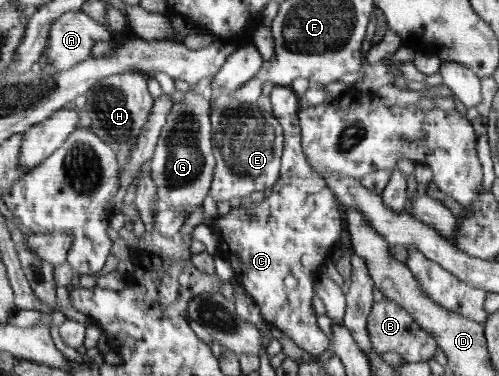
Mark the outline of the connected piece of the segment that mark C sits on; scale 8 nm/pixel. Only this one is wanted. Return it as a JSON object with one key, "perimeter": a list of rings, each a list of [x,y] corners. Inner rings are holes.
{"perimeter":[[[274,86],[270,92],[273,117],[283,128],[283,153],[281,155],[280,177],[272,187],[270,196],[260,202],[245,200],[239,208],[231,208],[226,214],[218,214],[211,225],[219,237],[218,256],[232,262],[236,268],[236,277],[255,301],[264,321],[274,325],[285,333],[312,356],[318,356],[328,349],[328,335],[318,329],[316,315],[312,311],[312,278],[314,271],[324,263],[328,247],[340,239],[342,233],[342,211],[334,199],[334,191],[309,164],[302,149],[300,119],[300,97],[289,86]]]}

